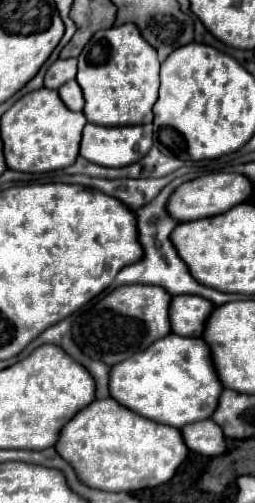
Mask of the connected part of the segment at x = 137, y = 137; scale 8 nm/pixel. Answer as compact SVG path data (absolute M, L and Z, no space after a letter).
M87 123L81 139L81 157L101 167L125 167L145 157L153 145L153 125L101 127Z

